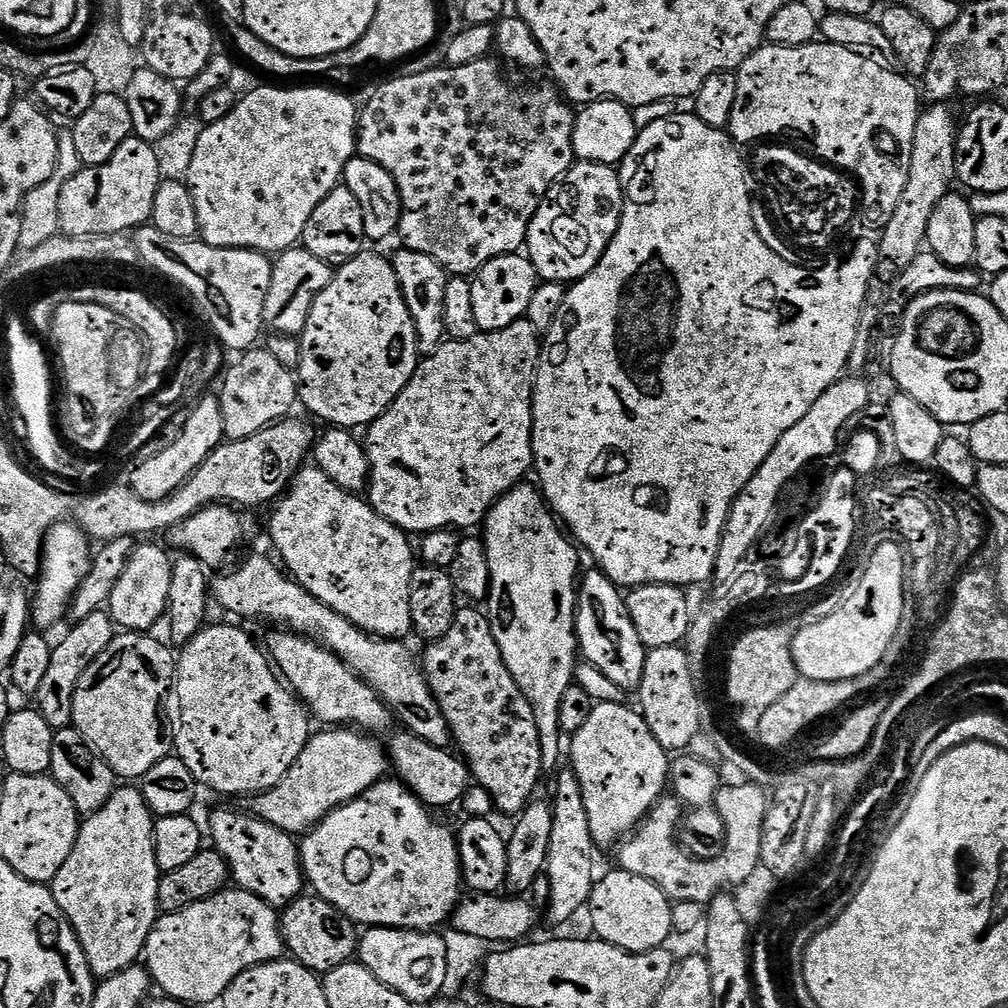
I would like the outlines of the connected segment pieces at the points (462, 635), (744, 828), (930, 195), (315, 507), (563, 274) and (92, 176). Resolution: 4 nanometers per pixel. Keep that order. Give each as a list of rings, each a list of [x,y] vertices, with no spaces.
[[[457,607],[456,621],[441,640],[431,641],[422,652],[424,676],[432,691],[432,697],[438,702],[440,713],[446,718],[451,739],[456,740],[459,755],[465,764],[471,779],[492,795],[492,803],[504,812],[519,814],[528,807],[533,799],[532,791],[542,777],[540,766],[540,735],[536,719],[532,713],[526,694],[510,674],[498,650],[498,642],[492,633],[492,624],[483,611],[476,608]]]
[[[751,782],[740,783],[744,784],[723,785],[716,793],[714,809],[723,820],[725,833],[725,844],[717,857],[701,860],[681,846],[674,828],[683,821],[684,804],[676,795],[665,794],[641,821],[640,827],[619,845],[619,869],[638,874],[663,889],[675,887],[678,883],[685,892],[717,895],[723,888],[737,888],[761,863],[762,826],[767,812],[765,800],[762,802],[763,787]]]
[[[936,102],[931,106],[925,107],[920,113],[918,124],[915,127],[914,148],[911,150],[910,174],[906,182],[906,188],[903,191],[903,198],[895,210],[894,216],[888,224],[883,227],[882,238],[878,244],[879,255],[890,260],[896,268],[904,268],[910,264],[923,249],[925,241],[928,238],[928,227],[930,226],[930,214],[934,214],[934,206],[942,202],[942,198],[947,196],[953,187],[956,175],[956,137],[958,135],[958,120],[952,117],[952,112],[947,103]]]
[[[319,466],[301,468],[275,508],[276,513],[272,516],[272,544],[280,551],[285,564],[283,567],[292,579],[315,600],[342,614],[342,618],[369,636],[382,640],[400,640],[407,632],[413,631],[410,594],[414,548],[408,545],[409,537],[402,529],[390,523],[385,516],[379,516],[367,499],[342,490]]]
[[[573,163],[572,169],[546,194],[528,227],[526,255],[536,267],[537,277],[544,282],[575,282],[590,274],[590,270],[594,270],[594,266],[608,249],[608,243],[614,238],[623,212],[624,188],[620,184],[619,171],[613,165]]]
[[[135,134],[126,138],[118,150],[114,150],[114,158],[97,168],[81,167],[80,173],[64,184],[58,202],[60,215],[60,232],[65,236],[115,236],[128,234],[147,225],[152,218],[154,194],[158,190],[162,177],[159,172],[158,159],[151,143]]]

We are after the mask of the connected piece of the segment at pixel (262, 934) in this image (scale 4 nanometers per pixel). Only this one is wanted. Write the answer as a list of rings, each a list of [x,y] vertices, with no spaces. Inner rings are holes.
[[[225,890],[216,896],[206,898],[202,902],[194,902],[177,912],[161,915],[154,925],[152,933],[149,934],[142,956],[145,961],[148,959],[146,961],[148,974],[152,977],[152,983],[157,989],[160,987],[166,995],[173,996],[176,1000],[185,1000],[188,1004],[208,1004],[211,1000],[219,1001],[230,986],[230,982],[234,982],[234,978],[238,978],[238,974],[242,974],[259,964],[269,964],[271,960],[279,960],[285,955],[285,952],[284,933],[280,931],[280,916],[277,909],[273,905],[267,904],[262,898],[258,898],[249,892],[243,890]]]

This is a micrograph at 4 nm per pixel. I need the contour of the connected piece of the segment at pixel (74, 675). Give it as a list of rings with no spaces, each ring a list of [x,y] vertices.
[[[104,610],[86,614],[86,618],[75,621],[71,626],[73,628],[61,638],[60,645],[57,643],[53,647],[50,666],[46,670],[42,686],[38,688],[34,697],[35,707],[53,730],[73,727],[74,690],[78,690],[82,674],[86,674],[89,666],[104,653],[110,642],[114,642],[118,634],[116,621]]]

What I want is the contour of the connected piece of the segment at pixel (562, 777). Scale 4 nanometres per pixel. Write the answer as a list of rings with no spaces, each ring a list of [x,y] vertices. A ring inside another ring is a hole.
[[[570,768],[561,769],[556,778],[556,800],[553,799],[554,825],[550,836],[545,874],[550,882],[550,894],[546,901],[548,920],[552,924],[564,924],[575,912],[584,912],[588,900],[592,897],[596,881],[594,874],[594,851],[596,845],[590,834],[590,822],[582,800],[581,784],[576,773]]]

